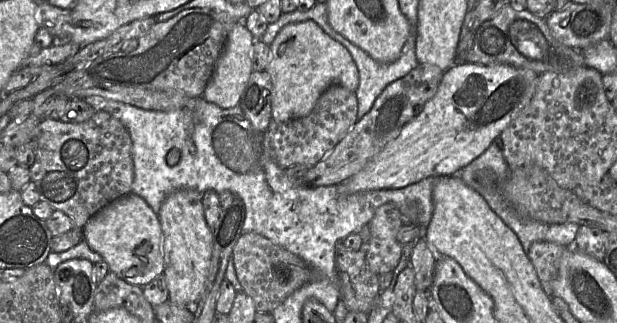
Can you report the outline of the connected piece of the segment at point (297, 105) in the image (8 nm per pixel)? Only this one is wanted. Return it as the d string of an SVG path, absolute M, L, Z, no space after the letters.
M313 20L289 23L278 32L270 45L267 71L272 81L272 119L276 122L286 122L310 114L321 94L330 85L339 84L353 92L359 85L358 68L349 51L328 36Z

